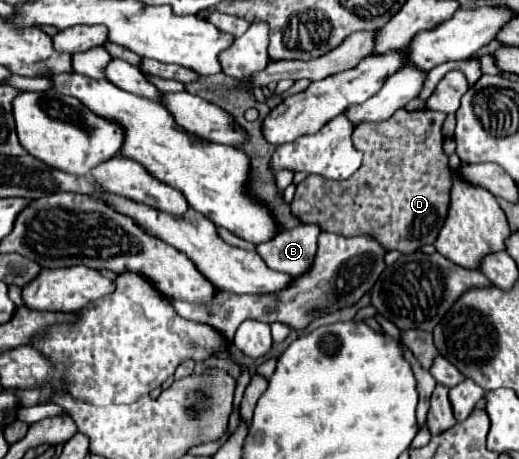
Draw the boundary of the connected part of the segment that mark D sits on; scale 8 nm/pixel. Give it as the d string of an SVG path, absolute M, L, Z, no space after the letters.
M420 109L420 111L396 111L384 123L358 123L354 127L354 143L364 153L362 167L346 181L332 181L320 175L308 175L294 193L292 213L302 223L318 223L322 231L338 233L344 237L372 235L388 251L412 253L426 243L434 243L438 231L448 217L450 207L450 169L448 157L442 151L442 123L444 113Z

